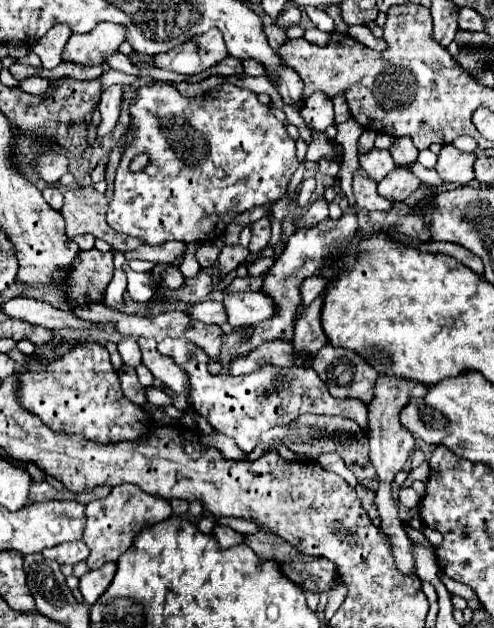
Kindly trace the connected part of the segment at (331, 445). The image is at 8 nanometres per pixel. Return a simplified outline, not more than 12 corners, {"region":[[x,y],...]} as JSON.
{"region":[[301,415],[285,445],[311,459],[337,451],[359,481],[375,477],[355,421]]}

